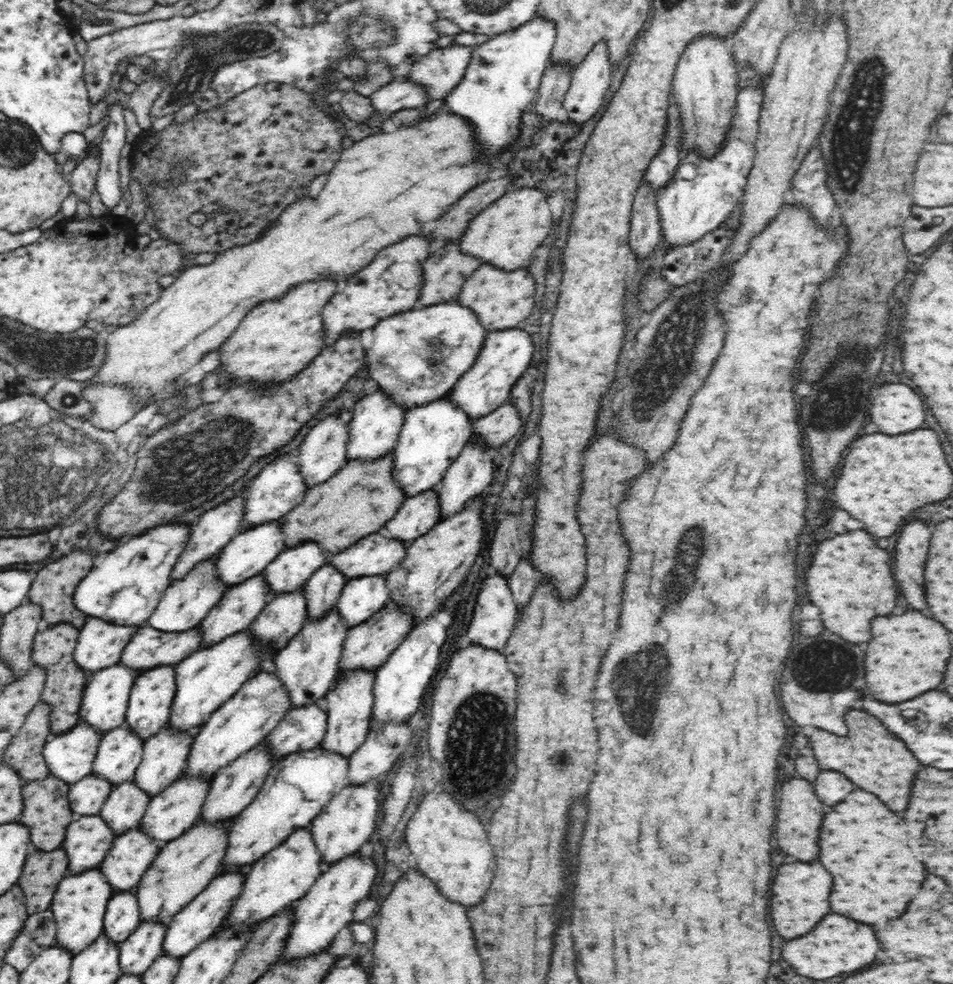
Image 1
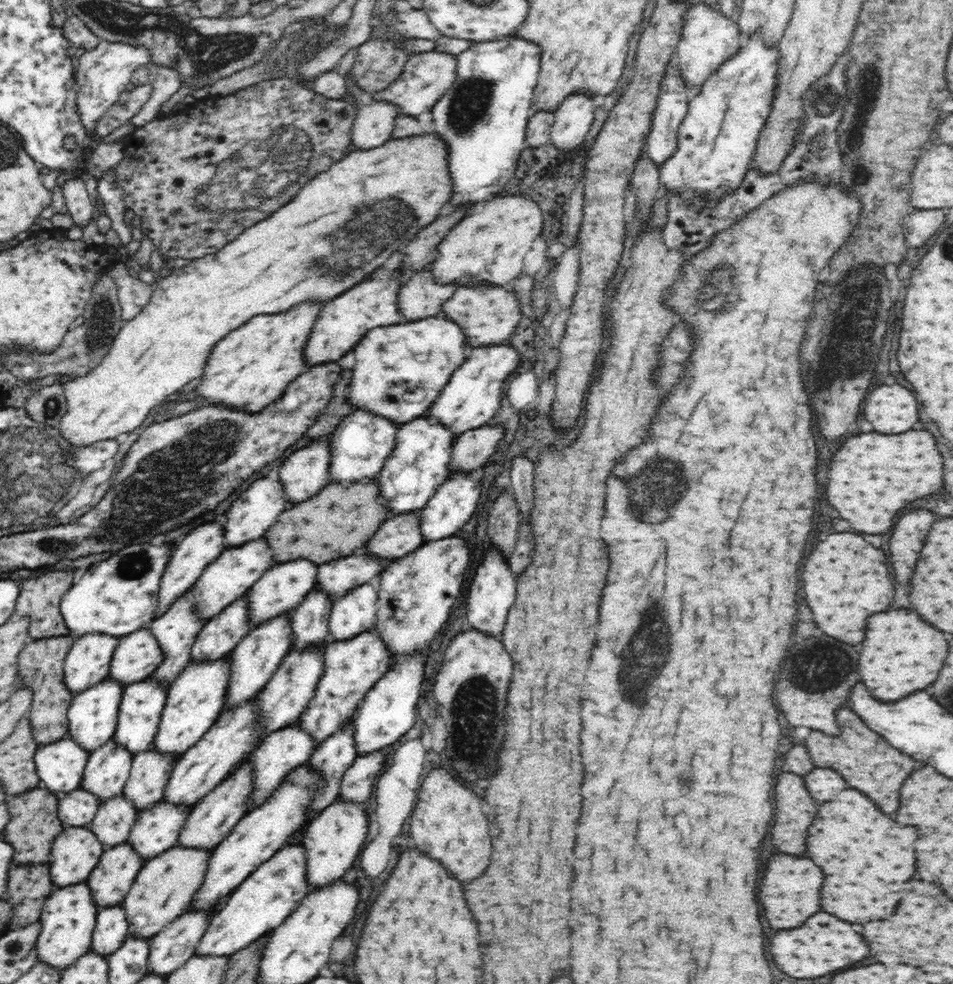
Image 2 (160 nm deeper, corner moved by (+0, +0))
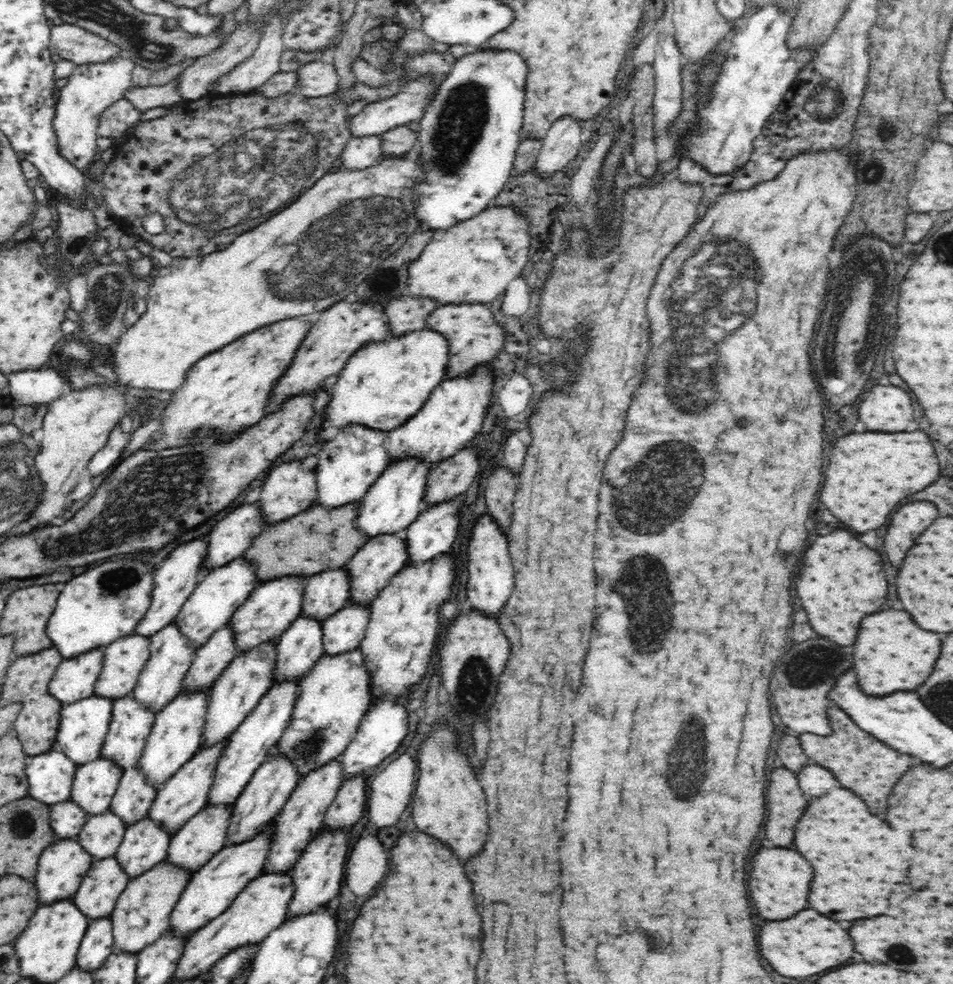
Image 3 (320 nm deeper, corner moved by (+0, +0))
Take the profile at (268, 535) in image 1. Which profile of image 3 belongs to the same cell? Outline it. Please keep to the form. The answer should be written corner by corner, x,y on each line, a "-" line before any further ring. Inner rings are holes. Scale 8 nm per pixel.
243,556
220,566
220,568
214,568
202,576
188,600
182,605
174,623
180,632
187,637
189,645
198,649
208,642
208,638
212,634
229,624
234,612
246,602
250,592
258,584
260,582
255,575
253,564

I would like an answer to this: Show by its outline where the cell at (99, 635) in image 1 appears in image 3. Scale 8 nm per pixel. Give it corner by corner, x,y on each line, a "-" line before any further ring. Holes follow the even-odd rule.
101,647
64,659
56,669
48,693
62,706
93,696
104,664
103,654
104,647

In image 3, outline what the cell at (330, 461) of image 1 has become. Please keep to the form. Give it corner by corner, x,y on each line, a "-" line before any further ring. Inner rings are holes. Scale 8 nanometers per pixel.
294,460
280,464
267,472
260,492
259,508
266,522
265,526
276,524
280,520
288,520
316,503
317,484
315,470
306,471
302,468
304,460

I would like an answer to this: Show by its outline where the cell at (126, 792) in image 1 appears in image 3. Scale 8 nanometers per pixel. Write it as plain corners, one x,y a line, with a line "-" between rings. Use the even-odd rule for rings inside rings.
108,810
103,814
90,815
76,839
94,860
110,858
115,856
126,827
119,816

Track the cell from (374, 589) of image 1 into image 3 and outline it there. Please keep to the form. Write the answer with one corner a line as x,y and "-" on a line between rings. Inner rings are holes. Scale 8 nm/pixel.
349,602
346,608
334,612
321,624
323,652
344,654
359,648
370,618
370,605
360,606

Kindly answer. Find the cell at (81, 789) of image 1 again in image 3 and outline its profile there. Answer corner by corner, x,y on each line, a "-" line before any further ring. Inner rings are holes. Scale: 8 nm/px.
68,800
50,807
53,842
76,838
89,817
80,806

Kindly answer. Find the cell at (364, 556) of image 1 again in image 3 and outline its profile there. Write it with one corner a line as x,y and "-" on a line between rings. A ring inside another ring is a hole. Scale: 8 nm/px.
345,567
326,570
307,577
301,616
324,622
349,604
350,577

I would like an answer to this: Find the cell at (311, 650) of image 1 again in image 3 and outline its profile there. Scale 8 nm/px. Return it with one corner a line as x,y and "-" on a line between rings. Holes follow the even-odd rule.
300,680
274,684
260,703
240,724
240,727
230,736
230,742
218,759
214,780
208,793
207,805
234,805
241,796
242,790
250,782
252,774
266,760
270,750
282,737
284,730
290,724
294,704
300,696

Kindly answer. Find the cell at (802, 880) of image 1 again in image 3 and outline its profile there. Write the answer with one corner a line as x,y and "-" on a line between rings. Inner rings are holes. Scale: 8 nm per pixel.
760,848
750,864
748,890
760,918
766,920
786,920
796,912
808,908
808,888
812,880
810,864
794,850
788,848

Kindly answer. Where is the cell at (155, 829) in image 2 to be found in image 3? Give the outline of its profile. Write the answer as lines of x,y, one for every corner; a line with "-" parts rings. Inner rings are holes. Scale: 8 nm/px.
142,818
126,827
115,854
116,860
131,879
142,876
165,860
171,836
157,822

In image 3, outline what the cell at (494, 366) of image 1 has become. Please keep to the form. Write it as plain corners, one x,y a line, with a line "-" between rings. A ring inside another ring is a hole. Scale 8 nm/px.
489,363
476,366
468,376
445,378
429,399
402,426
387,431
385,445
390,462
399,458
420,458
424,463
438,464
465,448
480,433
482,420
495,399
492,397
494,373

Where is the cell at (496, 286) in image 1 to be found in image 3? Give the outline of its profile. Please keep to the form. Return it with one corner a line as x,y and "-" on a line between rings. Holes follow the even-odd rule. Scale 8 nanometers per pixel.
444,304
433,310
426,320
425,328
439,332
447,338
449,359
446,378
468,376
476,366
489,363
504,346
507,333
498,326
490,304

